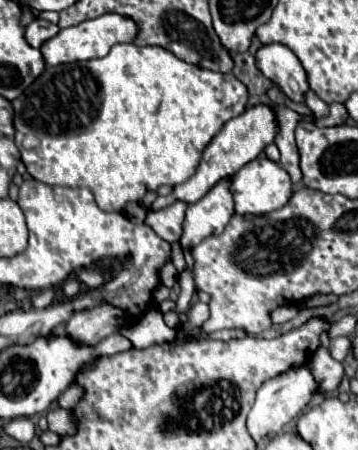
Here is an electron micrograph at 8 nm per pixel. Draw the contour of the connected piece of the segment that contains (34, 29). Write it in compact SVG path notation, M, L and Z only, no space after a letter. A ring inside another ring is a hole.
M37 17L37 19L25 29L25 39L27 39L27 43L29 43L31 47L39 49L45 41L49 41L49 39L51 39L53 35L57 35L57 33L59 33L59 27L57 27L57 25L53 25L53 23Z

